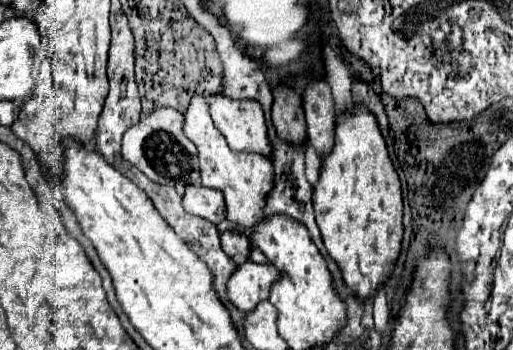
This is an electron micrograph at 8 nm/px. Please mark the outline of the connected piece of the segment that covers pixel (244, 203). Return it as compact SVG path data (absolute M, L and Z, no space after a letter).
M202 95L192 97L192 103L186 111L184 135L200 151L202 185L224 193L228 221L232 221L234 225L240 225L240 227L254 227L258 221L262 221L266 197L270 195L270 189L274 189L274 167L272 167L270 159L260 157L256 153L232 153L228 149L222 133L214 127L210 113L208 113L208 103Z

